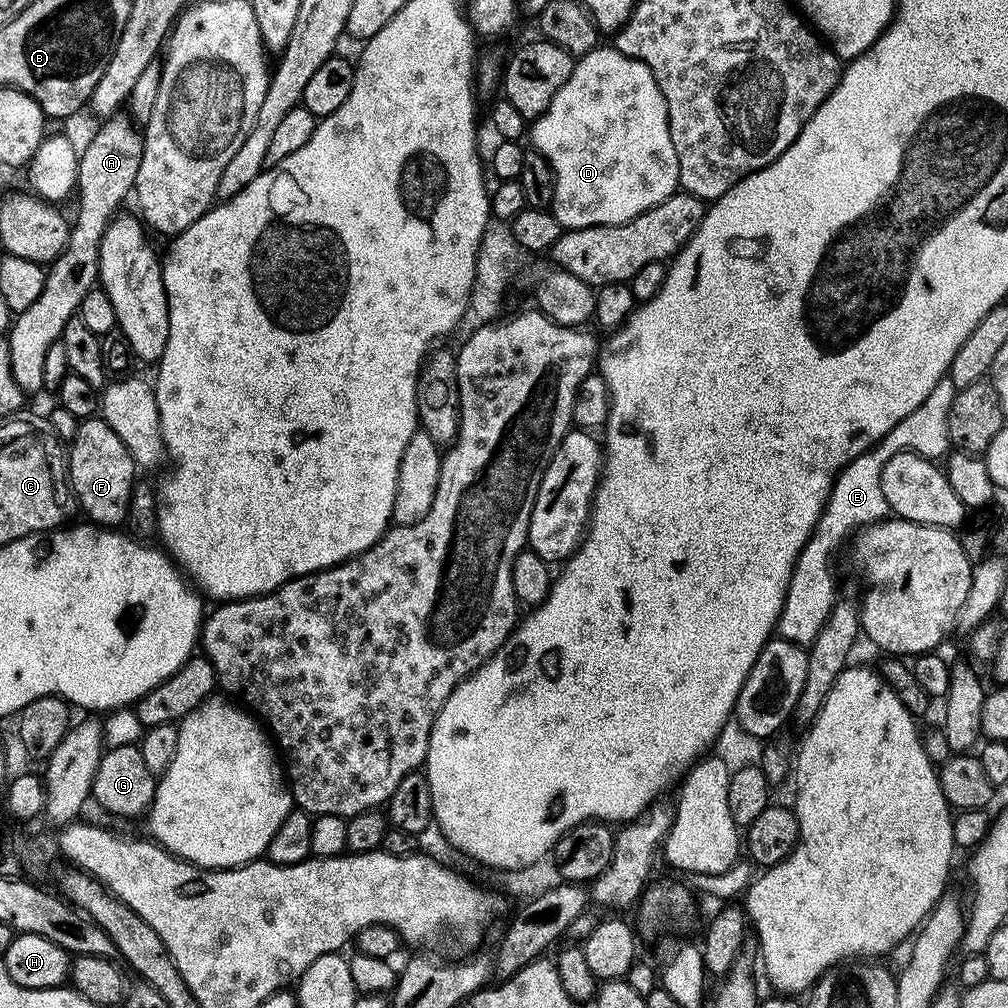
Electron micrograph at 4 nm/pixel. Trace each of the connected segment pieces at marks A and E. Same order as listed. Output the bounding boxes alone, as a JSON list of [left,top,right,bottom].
[[6,114,144,394],[775,380,957,646]]

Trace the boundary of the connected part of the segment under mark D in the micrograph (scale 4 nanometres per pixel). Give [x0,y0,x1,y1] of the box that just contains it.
[530,46,680,230]

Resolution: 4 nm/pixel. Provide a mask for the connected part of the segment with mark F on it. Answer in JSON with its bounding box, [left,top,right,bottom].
[66,418,138,528]

